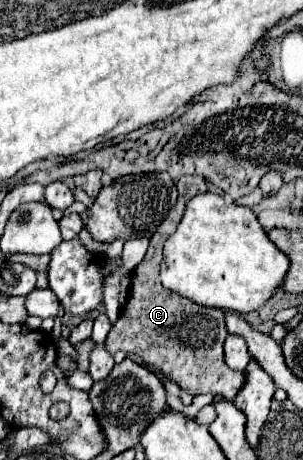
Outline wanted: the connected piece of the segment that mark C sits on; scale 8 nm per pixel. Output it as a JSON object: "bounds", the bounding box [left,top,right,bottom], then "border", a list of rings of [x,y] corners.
{"bounds":[104,175,246,401],"border":[[[198,175],[180,177],[176,187],[178,187],[178,201],[162,221],[162,225],[156,229],[156,233],[152,235],[148,253],[142,259],[142,263],[136,267],[132,277],[132,299],[120,311],[120,317],[114,329],[108,333],[108,339],[104,345],[110,355],[114,355],[116,351],[138,355],[146,365],[154,367],[156,371],[162,371],[166,377],[176,381],[184,391],[218,393],[224,399],[234,401],[234,397],[238,395],[238,391],[246,381],[246,373],[232,371],[224,363],[222,345],[224,345],[224,339],[228,337],[228,331],[224,325],[224,311],[196,305],[186,297],[166,291],[160,283],[158,269],[162,261],[164,241],[176,231],[176,225],[184,215],[186,203],[198,193],[208,191],[204,177],[198,177]]]}

